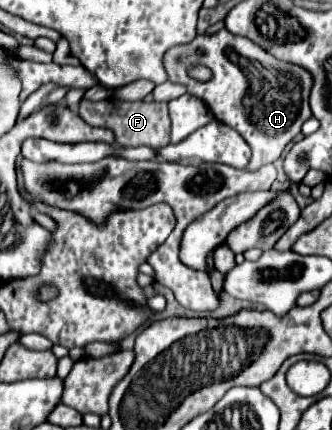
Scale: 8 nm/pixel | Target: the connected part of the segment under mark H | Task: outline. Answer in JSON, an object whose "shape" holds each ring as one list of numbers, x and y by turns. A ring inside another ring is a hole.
{"shape":[[227,29,209,37,197,35,191,43,169,49,165,55,165,69,169,71,169,81,185,85,191,95,209,105,217,121,241,133,251,147,247,171,255,171,279,159,287,143,293,141,301,125,313,115,309,107,309,93,313,87,311,73,299,65,273,57,251,39,233,35],[191,65,207,65,213,71,213,79,207,83,191,79,187,75]]}

